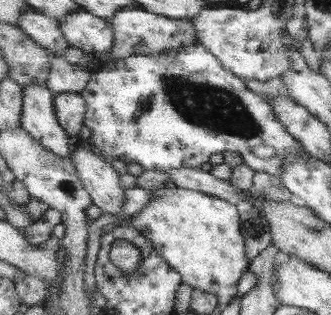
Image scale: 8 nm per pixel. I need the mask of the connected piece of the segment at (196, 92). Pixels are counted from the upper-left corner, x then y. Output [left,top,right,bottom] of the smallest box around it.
[83,44,306,178]

